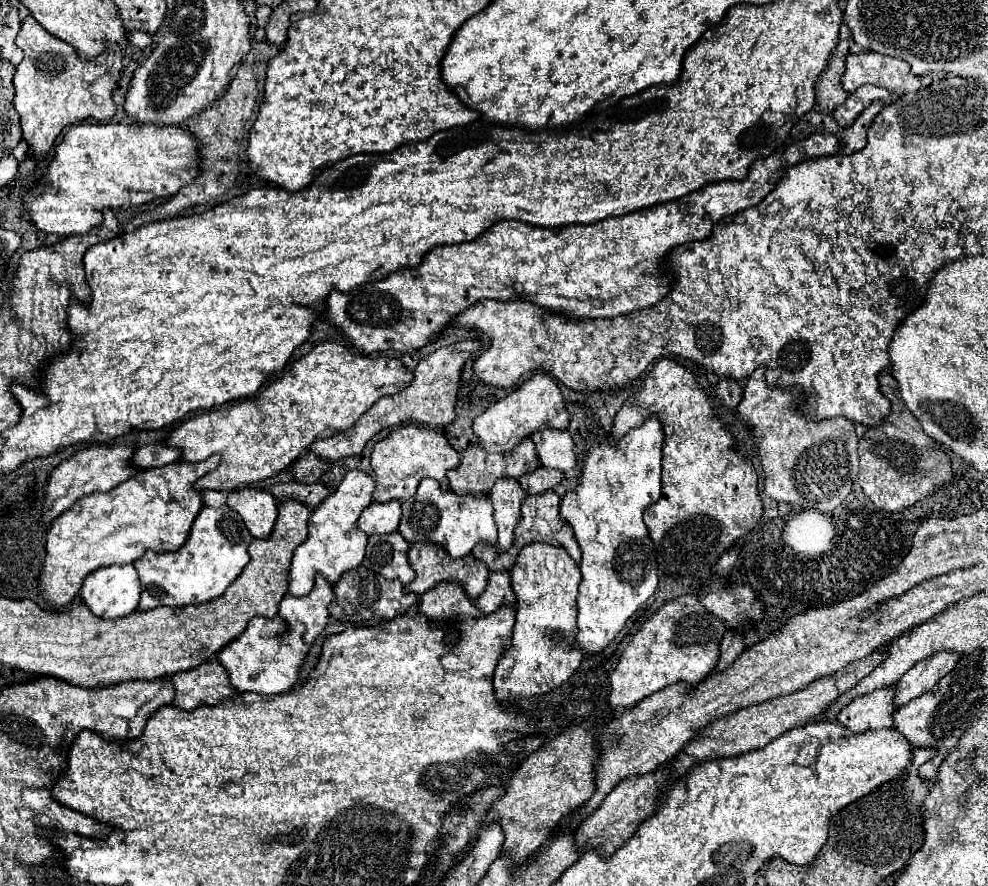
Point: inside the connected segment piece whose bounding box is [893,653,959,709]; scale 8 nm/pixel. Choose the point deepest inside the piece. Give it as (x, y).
(924, 676)

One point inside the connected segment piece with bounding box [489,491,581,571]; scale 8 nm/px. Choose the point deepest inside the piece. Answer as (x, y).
(541, 523)

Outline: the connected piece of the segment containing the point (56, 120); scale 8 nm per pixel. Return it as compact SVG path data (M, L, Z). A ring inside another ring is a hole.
M29 15L21 23L17 45L23 49L25 57L19 63L13 77L15 83L13 105L21 117L23 137L27 139L29 149L35 153L37 159L43 159L43 155L51 149L63 127L89 117L105 121L115 115L115 103L111 99L111 93L123 69L121 65L123 51L117 43L105 41L105 51L97 55L97 59L81 61L81 57L69 43L47 33Z

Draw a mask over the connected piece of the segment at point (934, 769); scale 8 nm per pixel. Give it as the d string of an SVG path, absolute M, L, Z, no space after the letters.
M941 754L936 755L927 763L921 765L918 769L918 774L922 779L933 780L937 776L939 766L941 765L944 756Z

